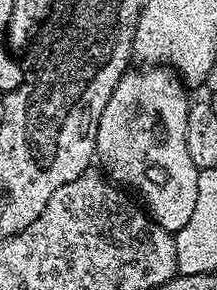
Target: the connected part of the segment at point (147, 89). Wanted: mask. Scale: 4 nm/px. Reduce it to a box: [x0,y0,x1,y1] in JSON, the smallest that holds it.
[96,68,199,232]

